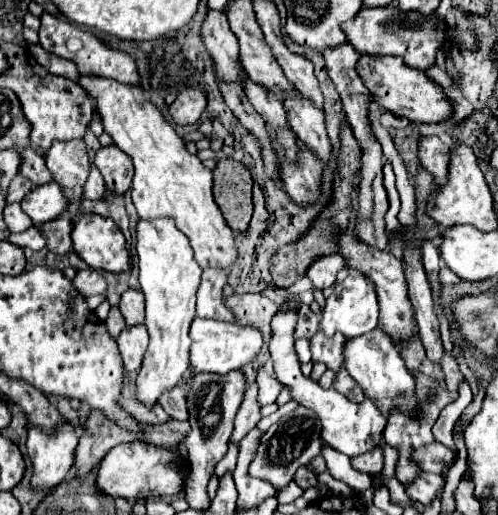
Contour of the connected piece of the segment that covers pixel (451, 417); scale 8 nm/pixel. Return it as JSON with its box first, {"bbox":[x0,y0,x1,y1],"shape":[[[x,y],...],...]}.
{"bbox":[433,383,473,449],"shape":[[[465,383],[461,387],[461,395],[457,401],[453,401],[449,407],[445,407],[437,419],[437,423],[433,425],[433,435],[439,443],[445,443],[445,445],[451,445],[455,449],[455,443],[453,443],[453,427],[457,423],[457,419],[461,417],[461,413],[465,411],[465,407],[471,403],[473,399],[473,393],[471,393],[471,387],[469,383]]]}

